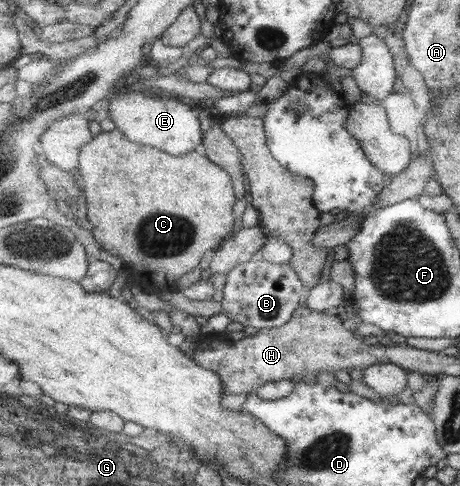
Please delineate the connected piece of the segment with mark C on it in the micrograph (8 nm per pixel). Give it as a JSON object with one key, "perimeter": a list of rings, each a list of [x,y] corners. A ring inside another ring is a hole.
{"perimeter":[[[116,127],[97,135],[82,149],[80,175],[88,195],[88,219],[94,225],[92,233],[96,241],[102,249],[128,261],[131,271],[156,273],[162,269],[166,279],[180,279],[198,268],[200,261],[209,258],[235,231],[234,209],[238,197],[232,176],[202,150],[172,157],[156,147],[130,141]]]}

